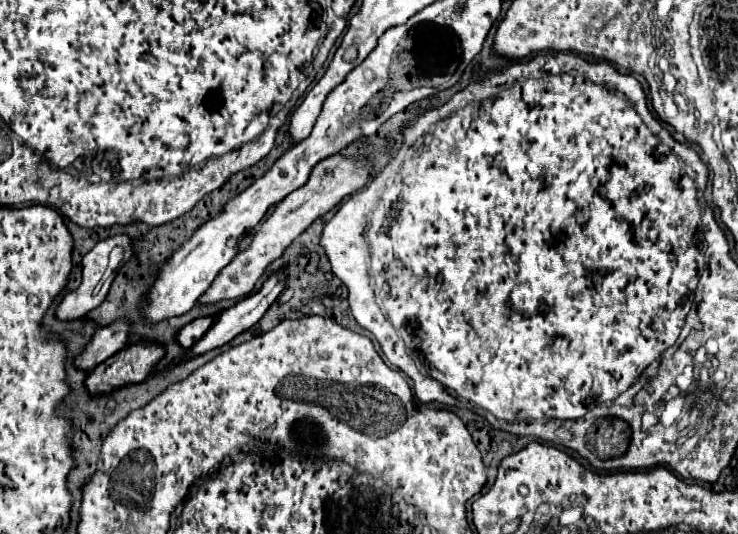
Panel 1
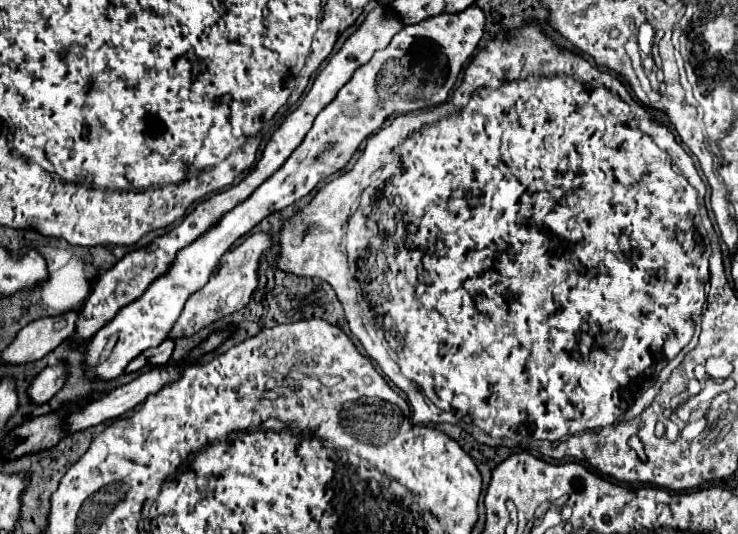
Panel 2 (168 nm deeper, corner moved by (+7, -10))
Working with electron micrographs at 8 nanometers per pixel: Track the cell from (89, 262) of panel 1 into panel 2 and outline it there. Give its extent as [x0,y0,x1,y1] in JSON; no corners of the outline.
[1,309,79,363]

